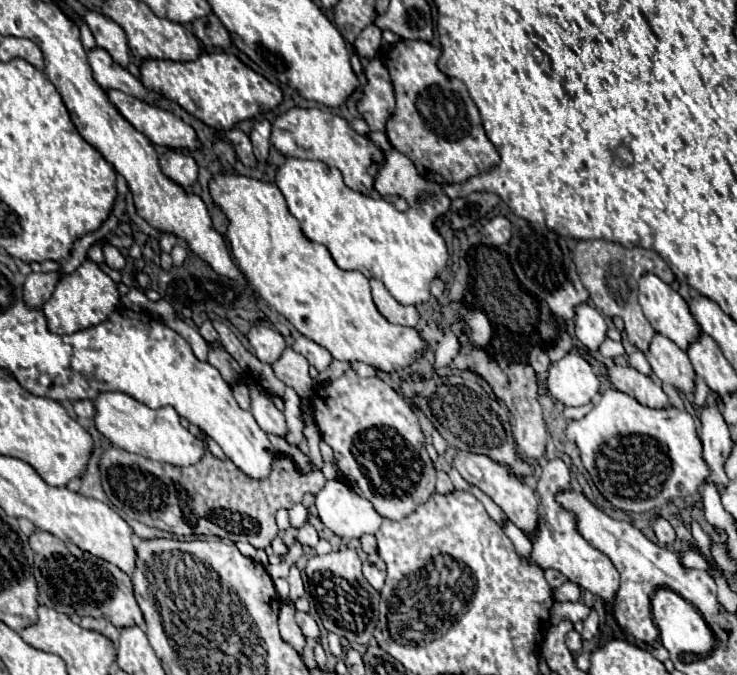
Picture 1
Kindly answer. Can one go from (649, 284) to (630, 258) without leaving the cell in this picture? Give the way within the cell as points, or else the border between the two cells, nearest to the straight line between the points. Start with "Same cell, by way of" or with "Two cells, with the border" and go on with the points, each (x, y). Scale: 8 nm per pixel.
Two cells, with the border (657, 334), (657, 331), (650, 325), (642, 311), (642, 306), (639, 302), (639, 282), (646, 273), (651, 273), (657, 275), (667, 284), (670, 284)

